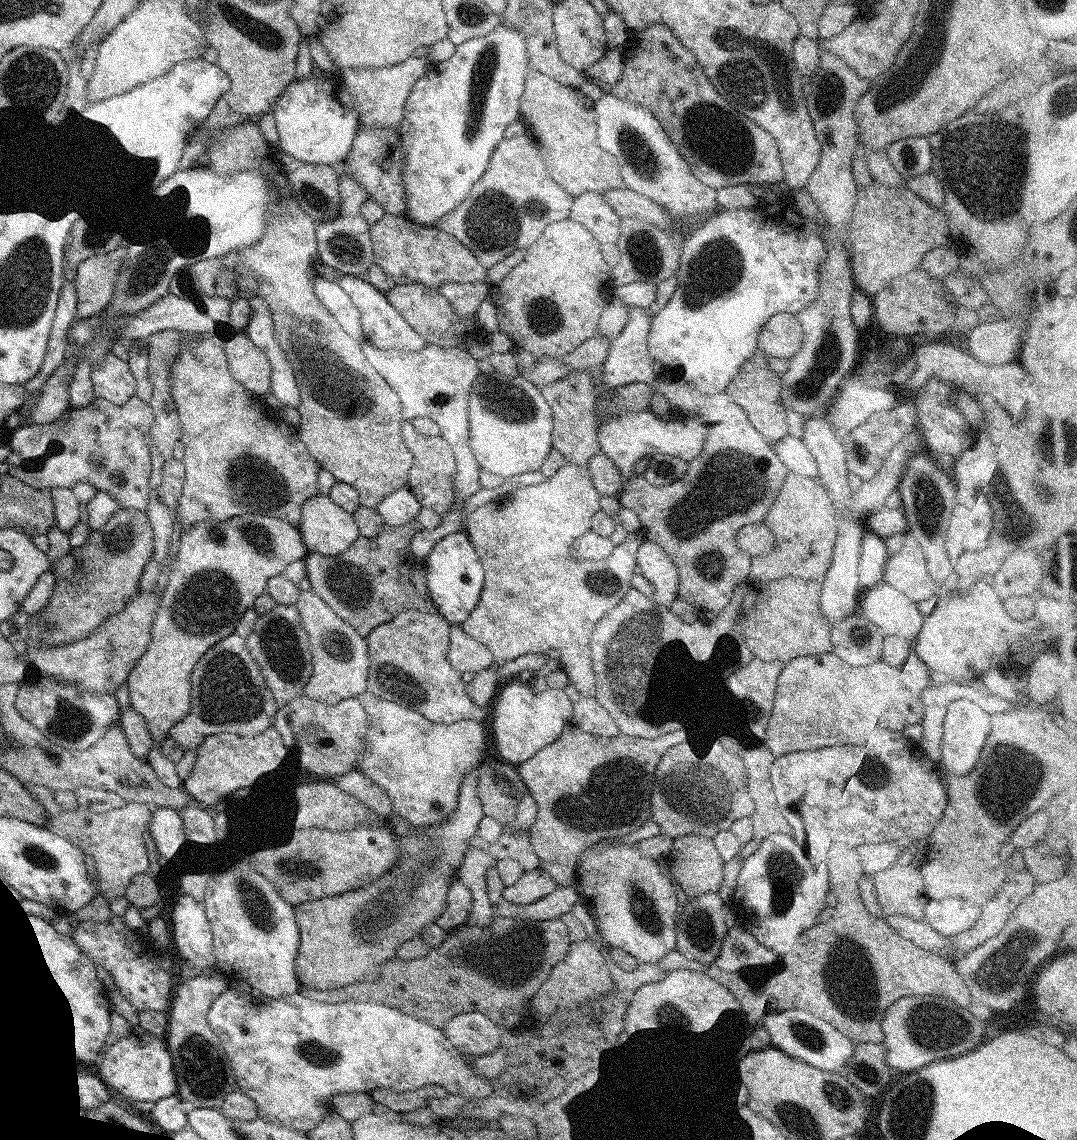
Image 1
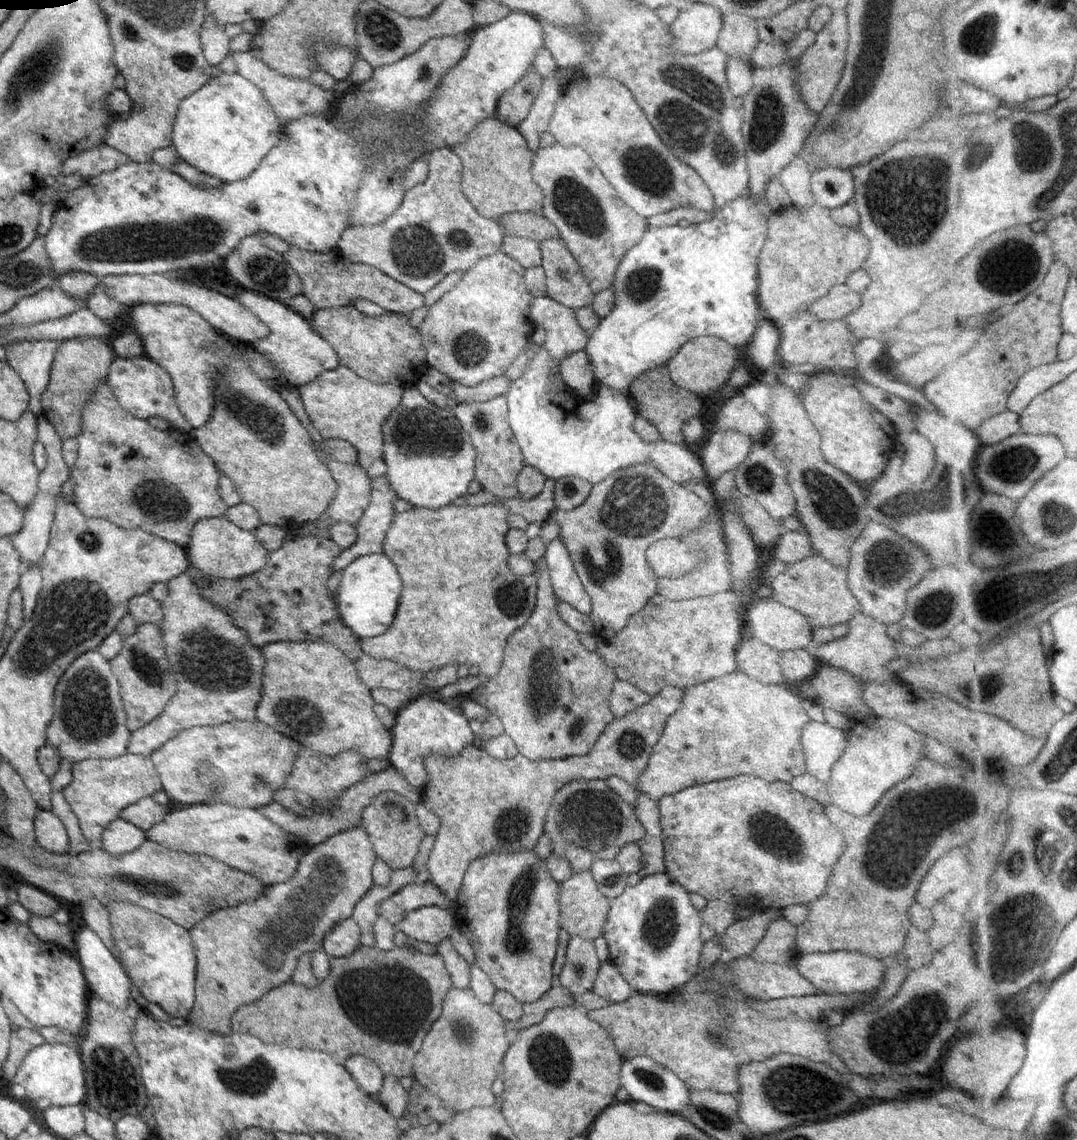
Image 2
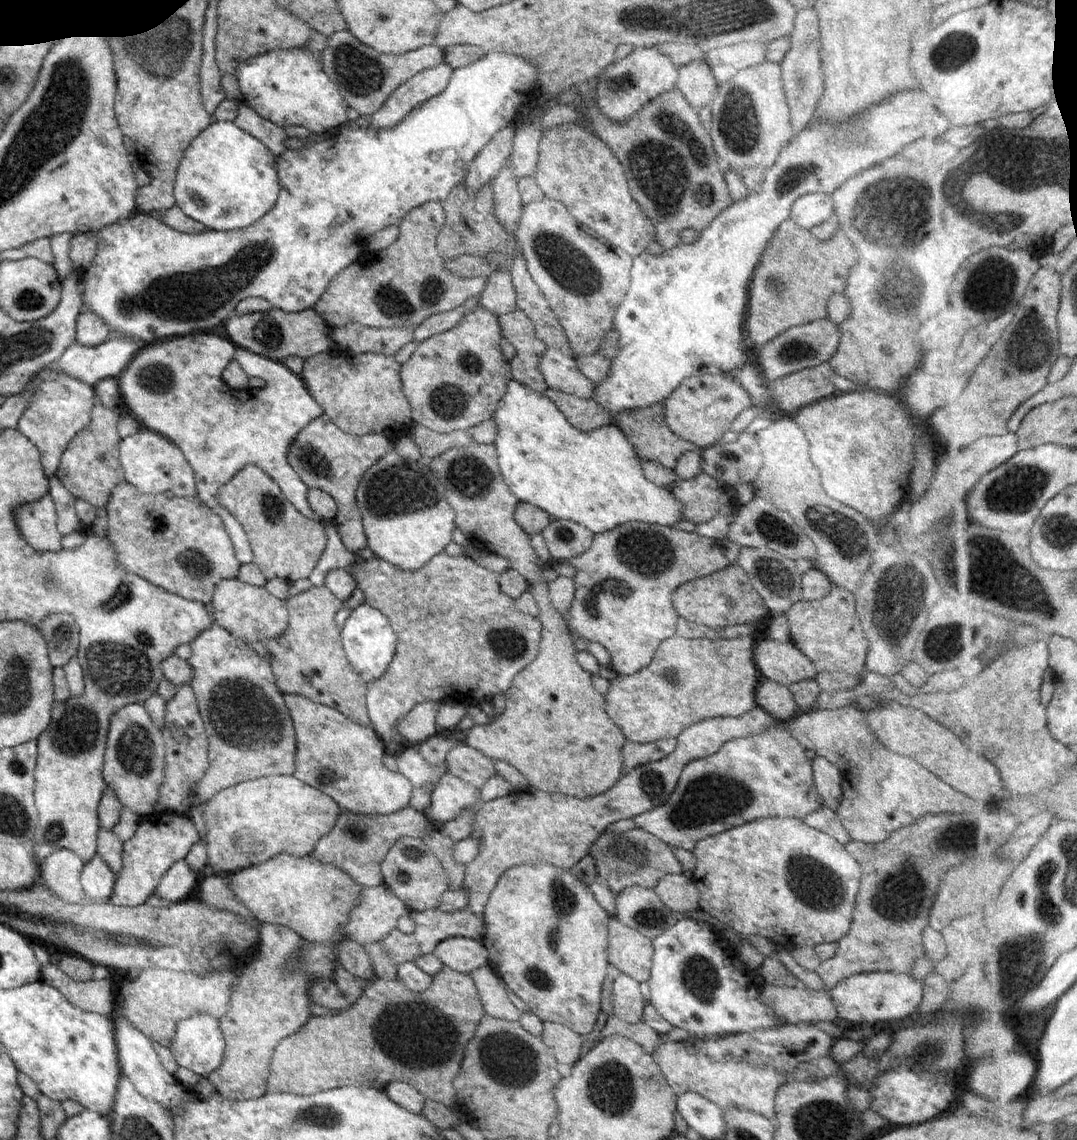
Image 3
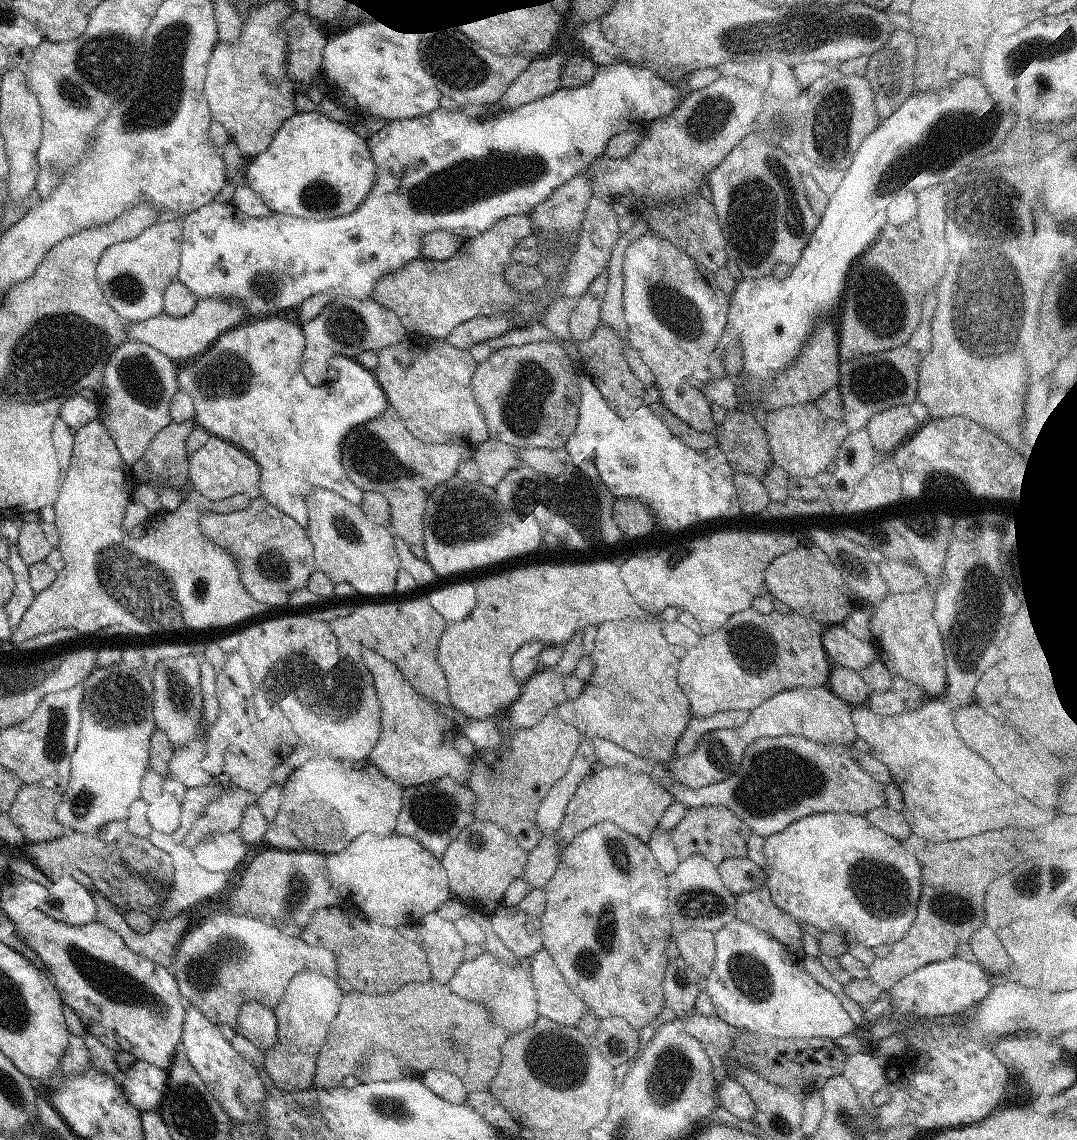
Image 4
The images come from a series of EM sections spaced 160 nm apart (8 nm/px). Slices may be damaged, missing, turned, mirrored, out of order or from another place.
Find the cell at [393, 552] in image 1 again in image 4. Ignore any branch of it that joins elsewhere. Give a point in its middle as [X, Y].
[400, 621]

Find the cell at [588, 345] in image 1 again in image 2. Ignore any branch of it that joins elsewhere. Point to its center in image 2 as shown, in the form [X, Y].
[500, 386]

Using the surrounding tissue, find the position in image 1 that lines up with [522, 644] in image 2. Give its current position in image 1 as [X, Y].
[614, 622]

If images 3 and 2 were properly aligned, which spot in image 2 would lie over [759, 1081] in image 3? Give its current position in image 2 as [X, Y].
[710, 1048]

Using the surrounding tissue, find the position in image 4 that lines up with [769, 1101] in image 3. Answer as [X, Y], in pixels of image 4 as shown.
[814, 1096]

